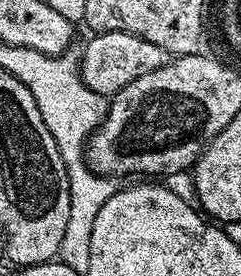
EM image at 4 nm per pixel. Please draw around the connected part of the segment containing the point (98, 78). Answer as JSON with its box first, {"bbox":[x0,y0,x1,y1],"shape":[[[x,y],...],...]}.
{"bbox":[77,31,169,99],"shape":[[[125,31],[97,33],[90,39],[92,41],[83,49],[83,58],[80,56],[77,61],[79,77],[89,91],[97,91],[108,99],[129,87],[133,79],[141,79],[141,75],[149,75],[149,71],[157,71],[157,67],[169,64],[169,54],[157,47],[157,43],[149,43],[149,39],[141,39]]]}

